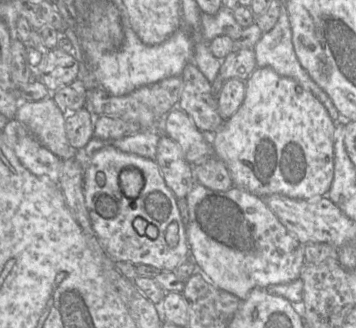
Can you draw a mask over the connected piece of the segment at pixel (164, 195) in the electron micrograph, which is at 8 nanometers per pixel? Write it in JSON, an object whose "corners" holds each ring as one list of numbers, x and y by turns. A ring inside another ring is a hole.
{"corners":[[112,146,104,147,93,155,84,171,83,195,92,228,104,251,114,262,127,261,133,265,153,266,161,271,174,271,179,264,190,257,186,226,181,218,177,198,166,185,155,160,126,153],[132,167,141,172,144,181,136,198,125,196,119,184,120,172],[138,217,157,227,158,236,155,239,136,231,133,221],[171,223,178,225,176,247,170,247,165,239,166,229]]}

